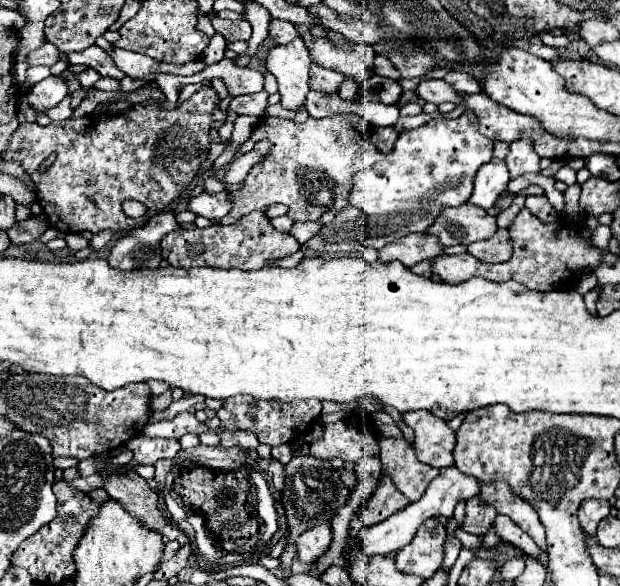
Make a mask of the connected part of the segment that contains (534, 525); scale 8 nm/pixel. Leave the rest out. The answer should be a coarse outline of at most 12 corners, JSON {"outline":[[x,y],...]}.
{"outline":[[506,483],[482,485],[480,497],[508,515],[546,551],[538,513]]}

